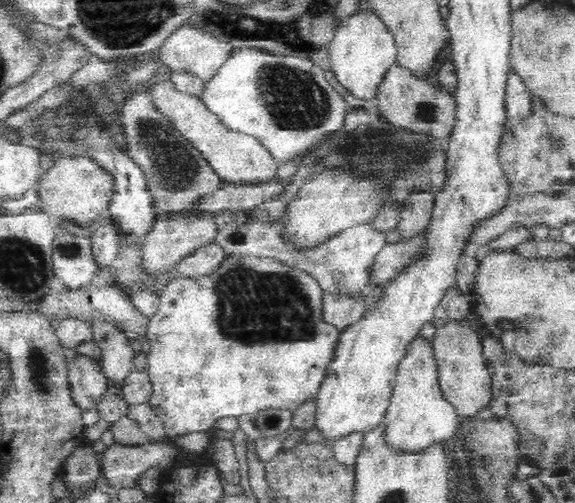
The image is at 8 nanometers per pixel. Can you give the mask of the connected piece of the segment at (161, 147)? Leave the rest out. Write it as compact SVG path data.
M148 93L127 99L120 114L128 139L128 154L137 161L145 176L145 187L153 213L169 214L197 207L204 196L215 193L225 184L213 171L202 153L185 141L162 114L150 104Z

